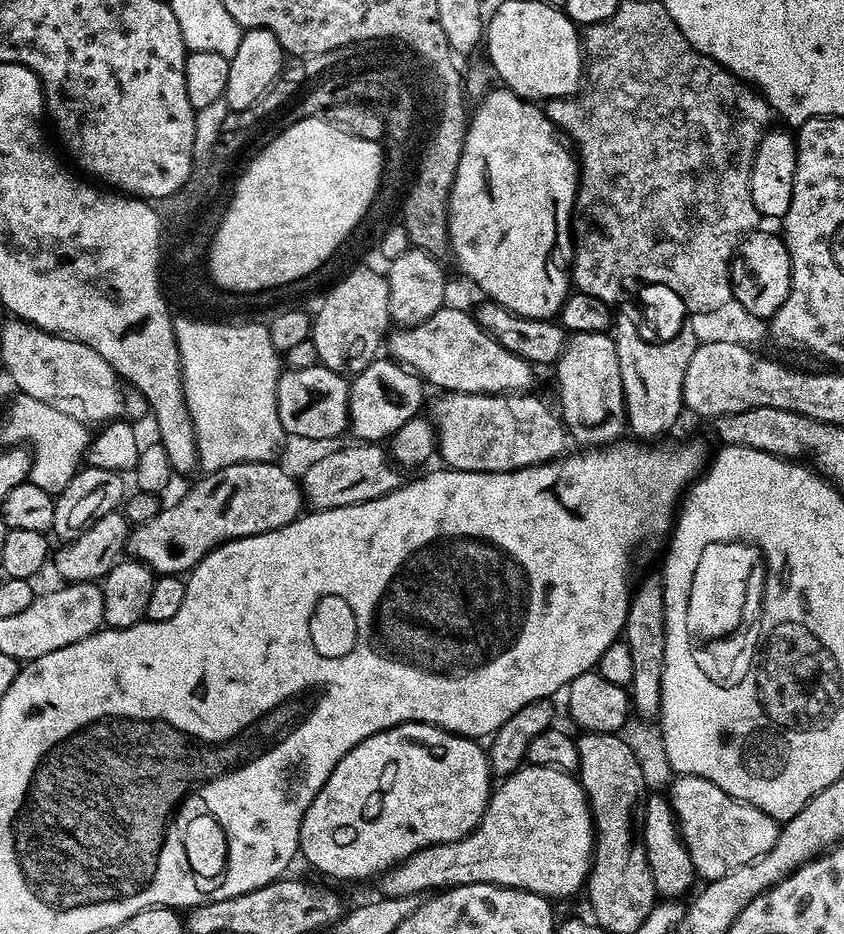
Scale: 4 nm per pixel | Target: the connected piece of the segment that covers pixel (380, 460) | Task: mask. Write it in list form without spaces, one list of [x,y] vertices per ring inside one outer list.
[[[352,442],[349,448],[336,448],[320,456],[302,475],[302,491],[312,510],[334,510],[370,502],[390,494],[402,483],[401,469],[392,463],[391,455],[376,442]]]

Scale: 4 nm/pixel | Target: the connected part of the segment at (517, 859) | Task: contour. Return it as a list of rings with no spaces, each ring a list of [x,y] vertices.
[[[528,764],[521,766],[511,776],[503,777],[488,797],[488,805],[478,826],[461,840],[435,844],[407,856],[401,864],[389,868],[379,877],[380,896],[418,896],[437,890],[457,888],[463,884],[497,884],[503,888],[517,888],[547,896],[559,902],[563,896],[572,896],[585,887],[588,872],[592,869],[594,825],[588,796],[573,773],[550,766]]]

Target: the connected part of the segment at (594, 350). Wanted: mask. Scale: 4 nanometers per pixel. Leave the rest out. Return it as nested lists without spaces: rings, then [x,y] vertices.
[[[602,332],[571,333],[564,345],[564,352],[554,366],[558,382],[558,398],[560,406],[558,412],[569,437],[572,437],[584,448],[597,448],[613,443],[621,437],[621,430],[625,429],[625,405],[620,376],[618,352],[613,337]]]

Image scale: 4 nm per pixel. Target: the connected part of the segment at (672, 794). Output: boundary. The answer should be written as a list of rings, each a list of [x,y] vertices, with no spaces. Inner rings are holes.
[[[677,775],[675,779],[666,795],[680,827],[680,838],[701,881],[717,880],[738,866],[762,858],[778,842],[781,825],[770,814],[735,800],[706,778]]]

